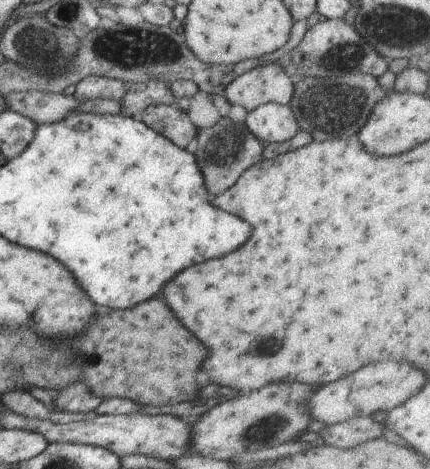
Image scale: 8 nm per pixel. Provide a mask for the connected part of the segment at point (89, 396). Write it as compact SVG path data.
M75 382L55 394L53 410L59 412L89 412L95 410L104 400L102 396L96 396L85 382Z

